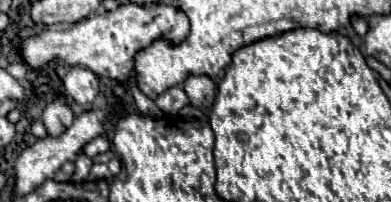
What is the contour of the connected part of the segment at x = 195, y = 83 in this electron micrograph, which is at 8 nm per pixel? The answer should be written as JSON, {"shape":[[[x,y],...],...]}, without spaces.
{"shape":[[[190,75],[186,81],[184,81],[184,91],[190,99],[190,103],[198,109],[210,109],[214,105],[214,99],[216,99],[216,85],[210,77],[206,75]]]}

